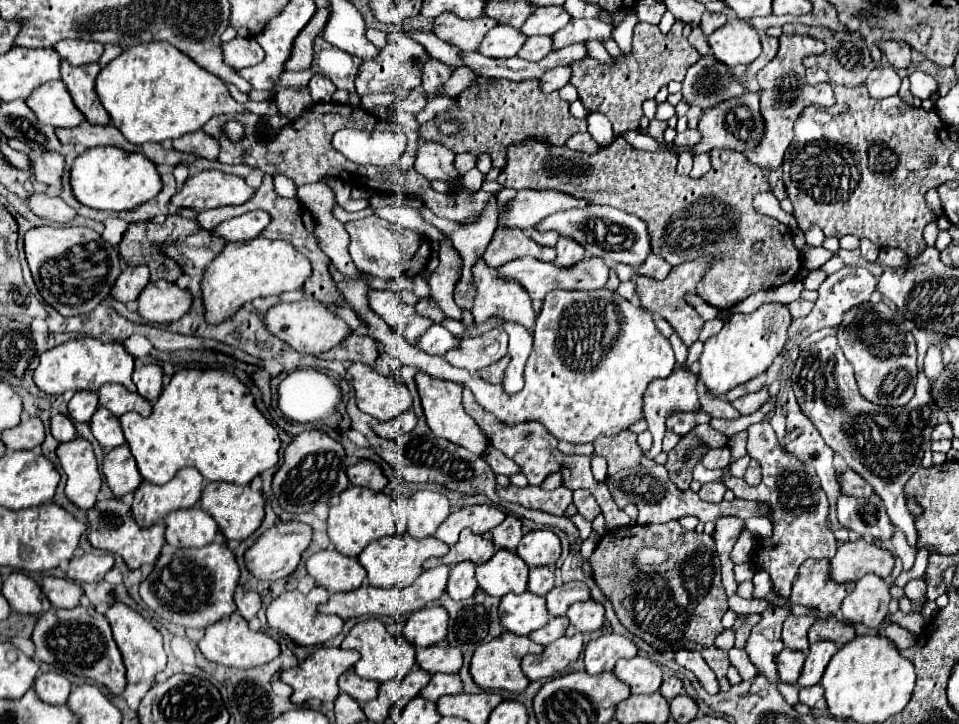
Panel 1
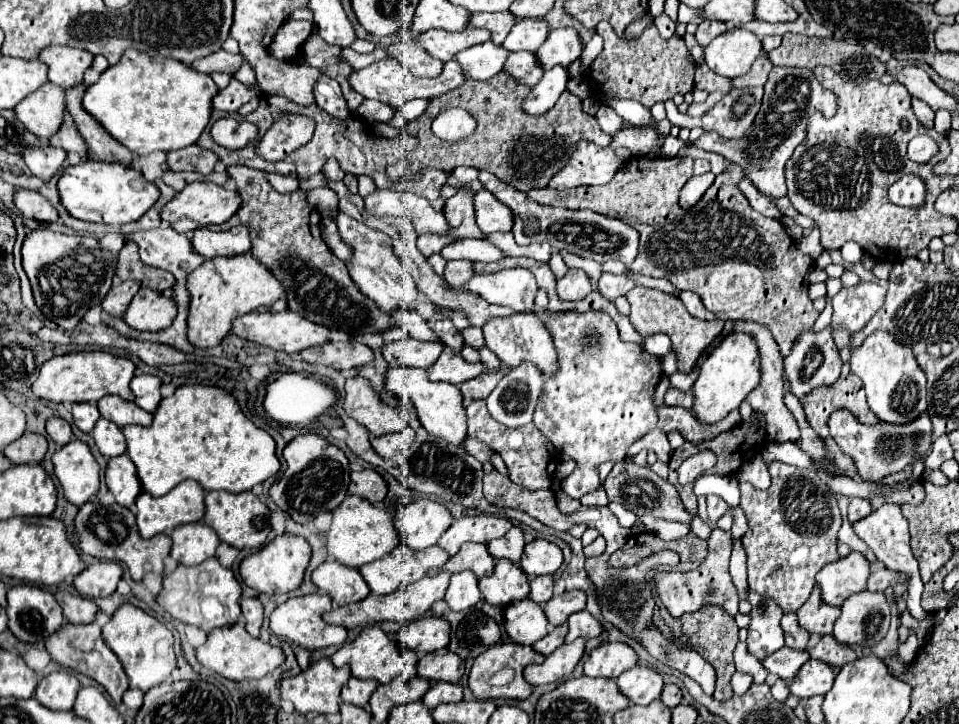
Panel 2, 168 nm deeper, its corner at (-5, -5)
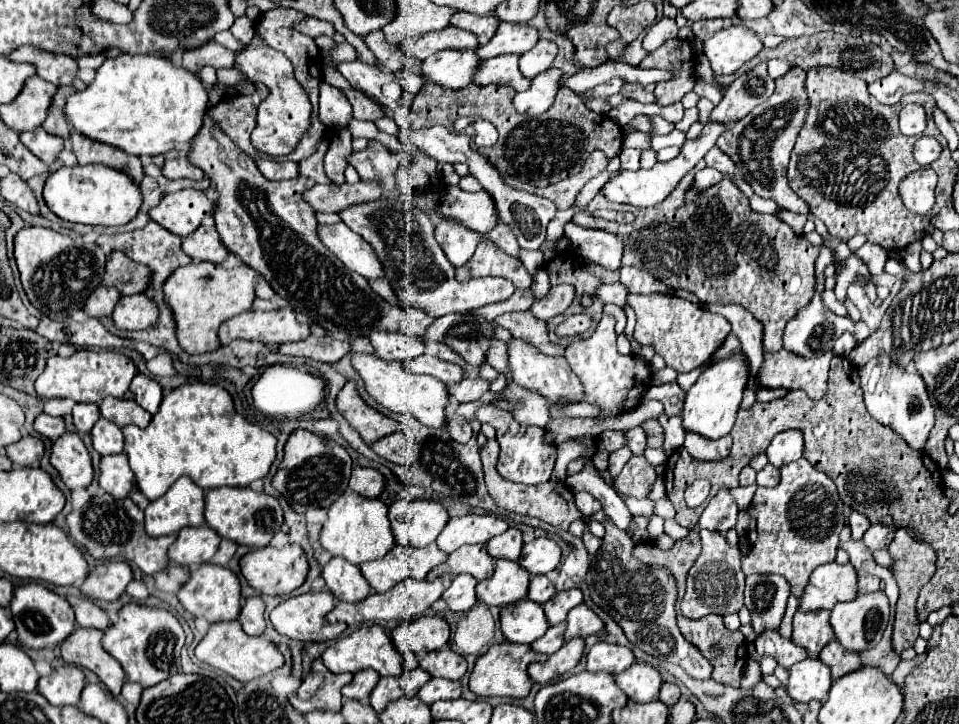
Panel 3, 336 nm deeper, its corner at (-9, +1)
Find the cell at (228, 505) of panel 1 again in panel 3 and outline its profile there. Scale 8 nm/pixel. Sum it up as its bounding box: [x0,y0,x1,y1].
[205,487,283,547]

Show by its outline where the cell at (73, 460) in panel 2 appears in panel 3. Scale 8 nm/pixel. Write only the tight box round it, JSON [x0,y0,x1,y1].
[51,433,93,489]

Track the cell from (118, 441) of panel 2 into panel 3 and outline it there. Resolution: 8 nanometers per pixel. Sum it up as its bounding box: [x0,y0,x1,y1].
[91,417,123,455]

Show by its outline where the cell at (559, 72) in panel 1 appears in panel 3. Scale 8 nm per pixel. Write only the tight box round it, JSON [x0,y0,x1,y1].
[513,69,559,115]

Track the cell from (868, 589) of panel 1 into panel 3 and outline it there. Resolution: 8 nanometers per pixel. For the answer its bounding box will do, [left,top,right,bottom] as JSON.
[829,591,889,653]

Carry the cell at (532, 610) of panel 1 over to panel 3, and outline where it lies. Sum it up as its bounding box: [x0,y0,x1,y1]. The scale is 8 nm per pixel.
[501,599,549,643]

